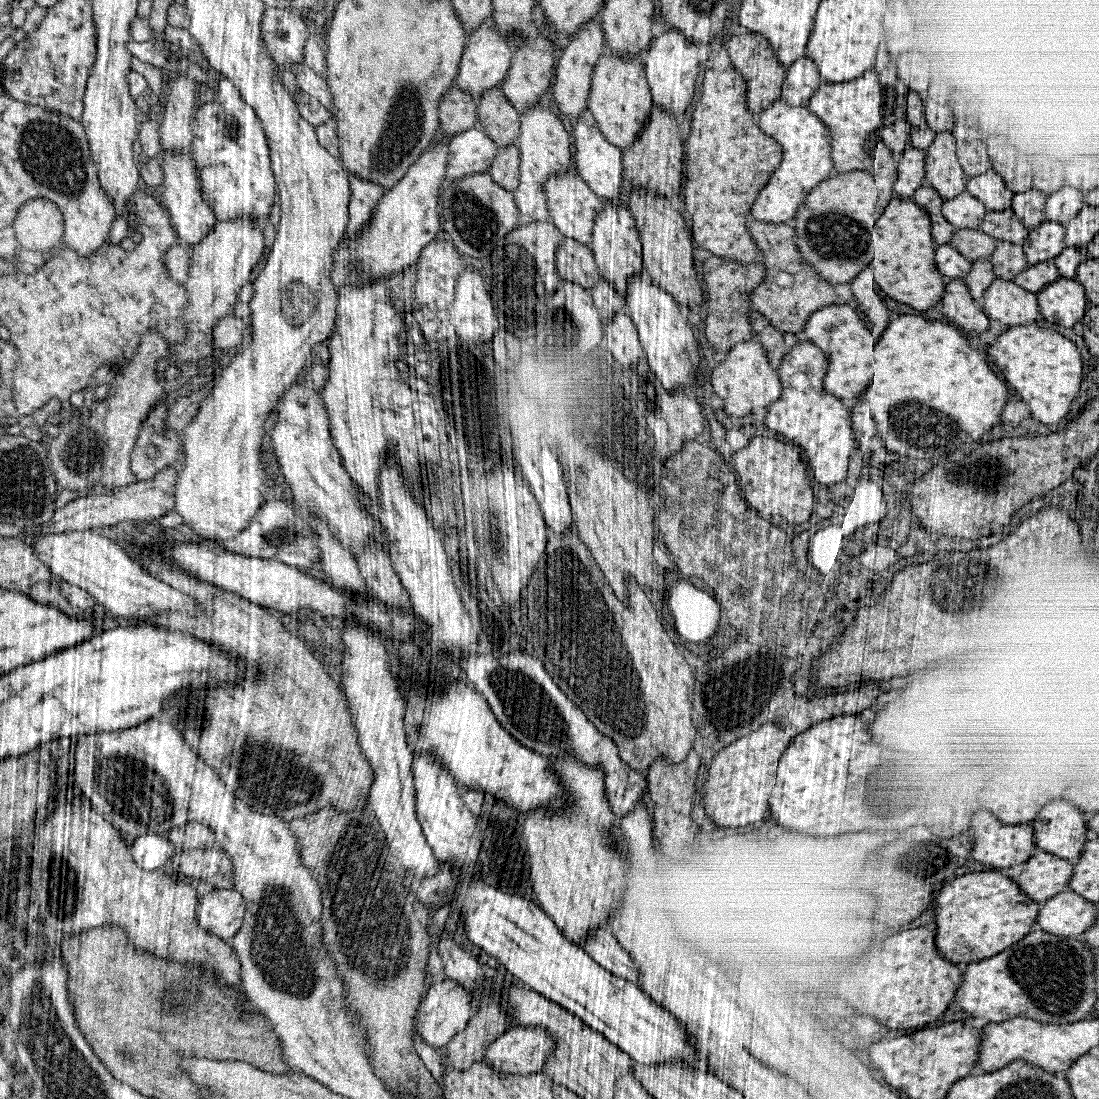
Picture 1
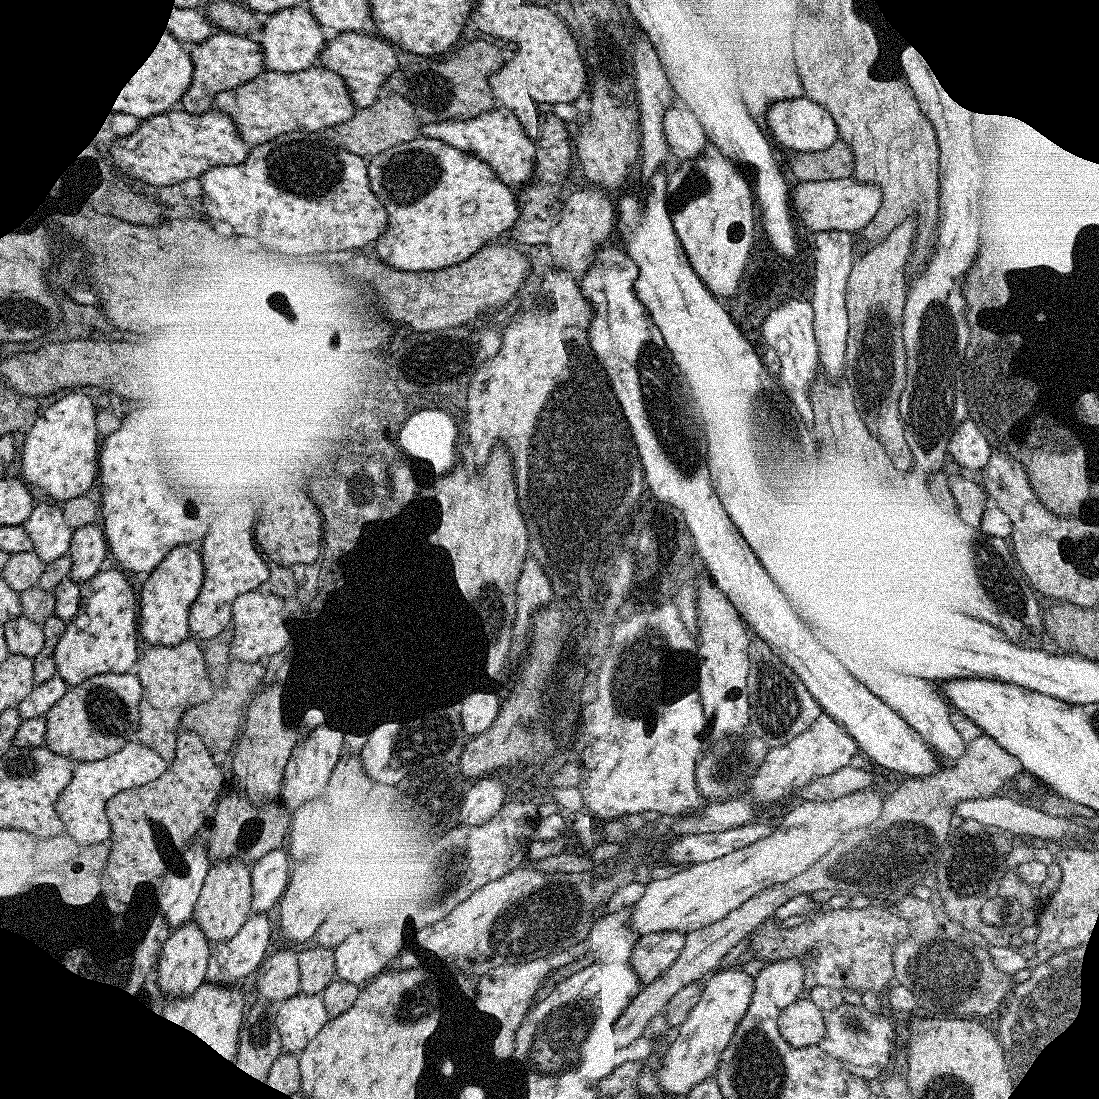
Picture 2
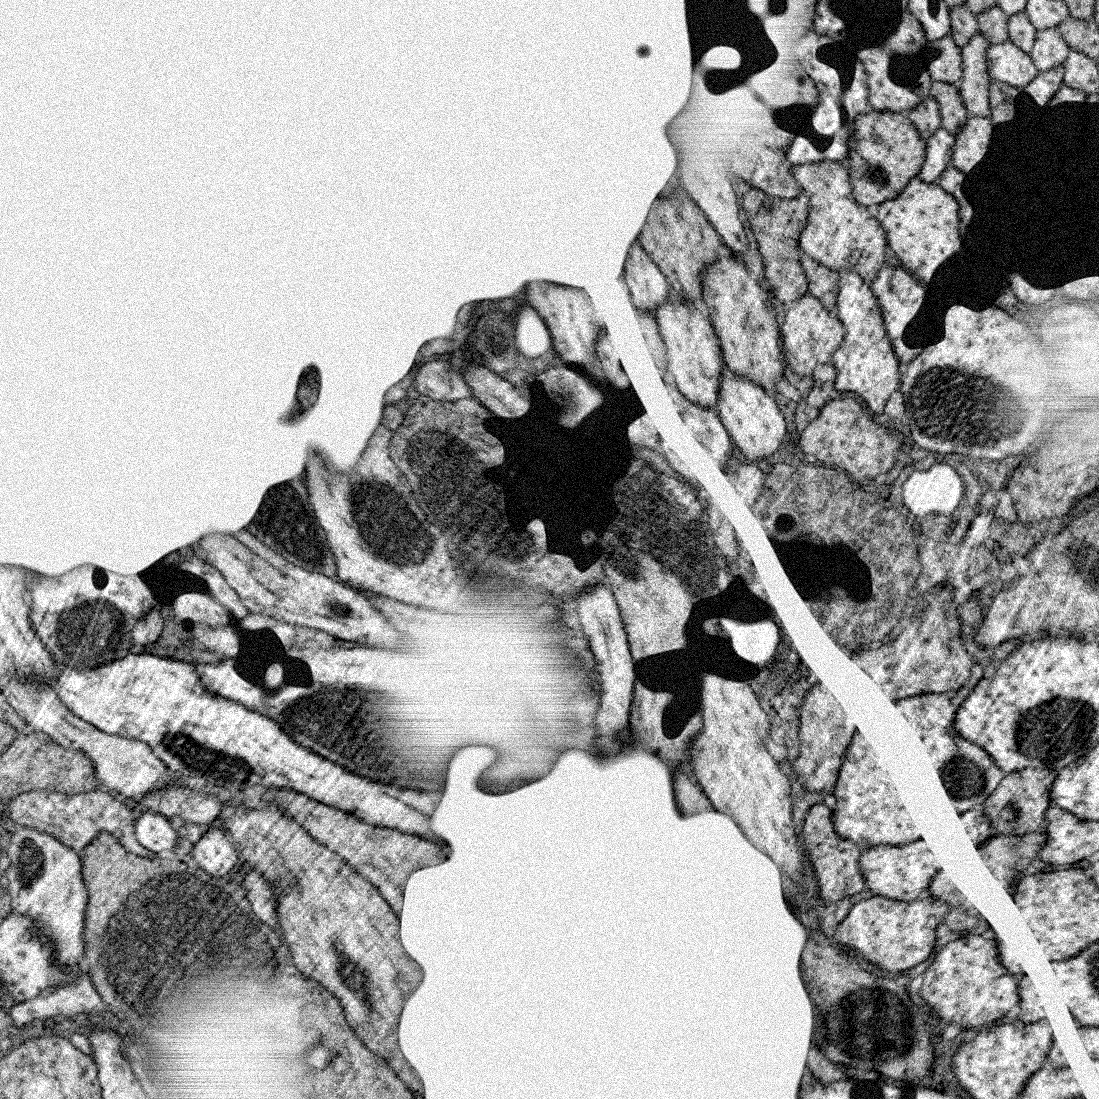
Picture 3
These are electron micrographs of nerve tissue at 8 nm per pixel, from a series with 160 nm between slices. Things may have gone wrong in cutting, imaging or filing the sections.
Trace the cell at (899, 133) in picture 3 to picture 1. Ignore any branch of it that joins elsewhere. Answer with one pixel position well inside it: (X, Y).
(840, 225)

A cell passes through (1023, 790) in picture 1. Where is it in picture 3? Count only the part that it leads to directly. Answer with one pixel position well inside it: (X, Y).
(1093, 787)

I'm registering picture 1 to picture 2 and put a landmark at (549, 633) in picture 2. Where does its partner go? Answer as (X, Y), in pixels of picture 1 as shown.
(545, 515)

